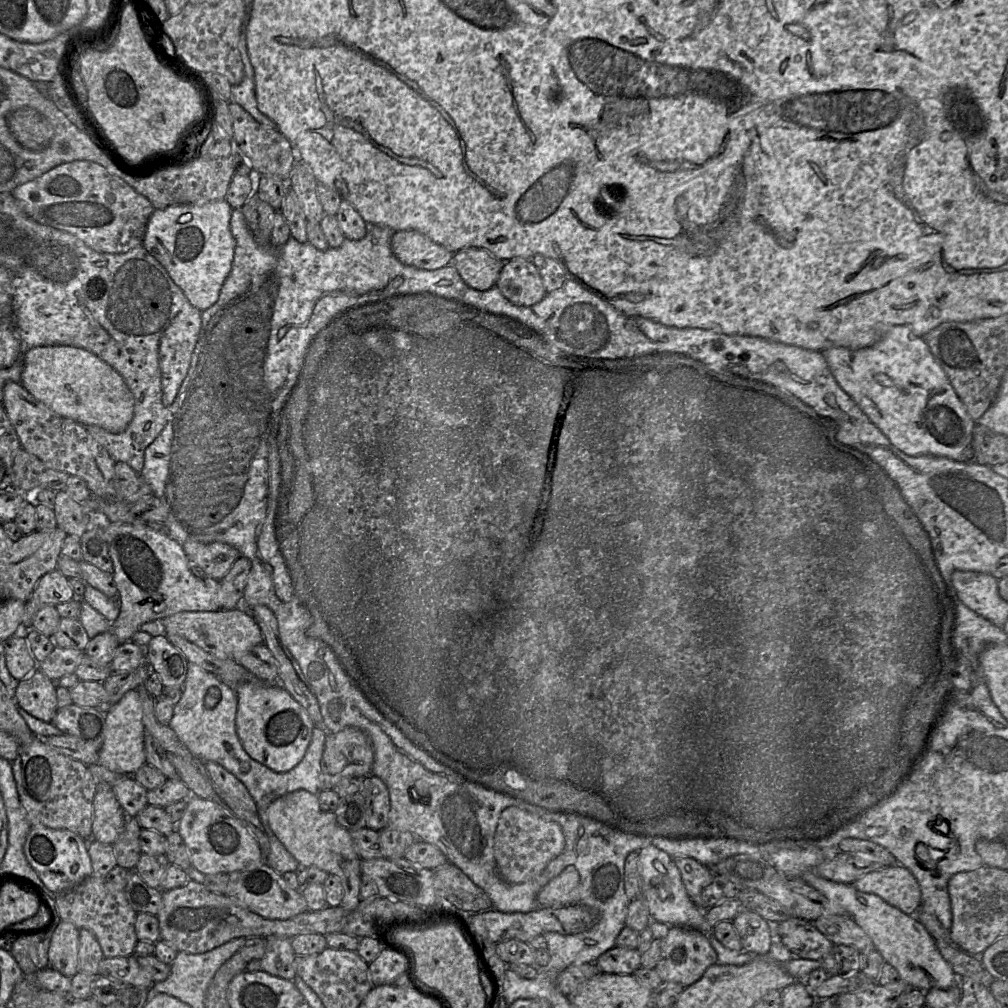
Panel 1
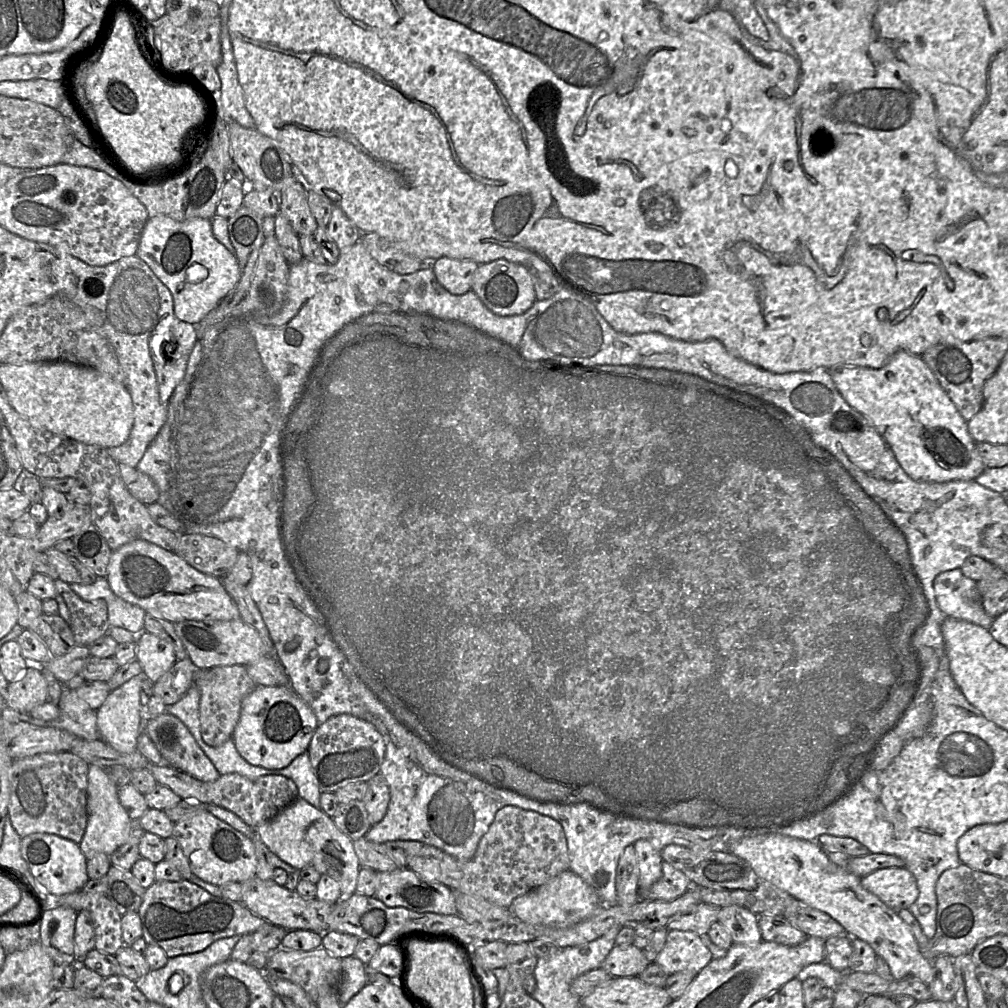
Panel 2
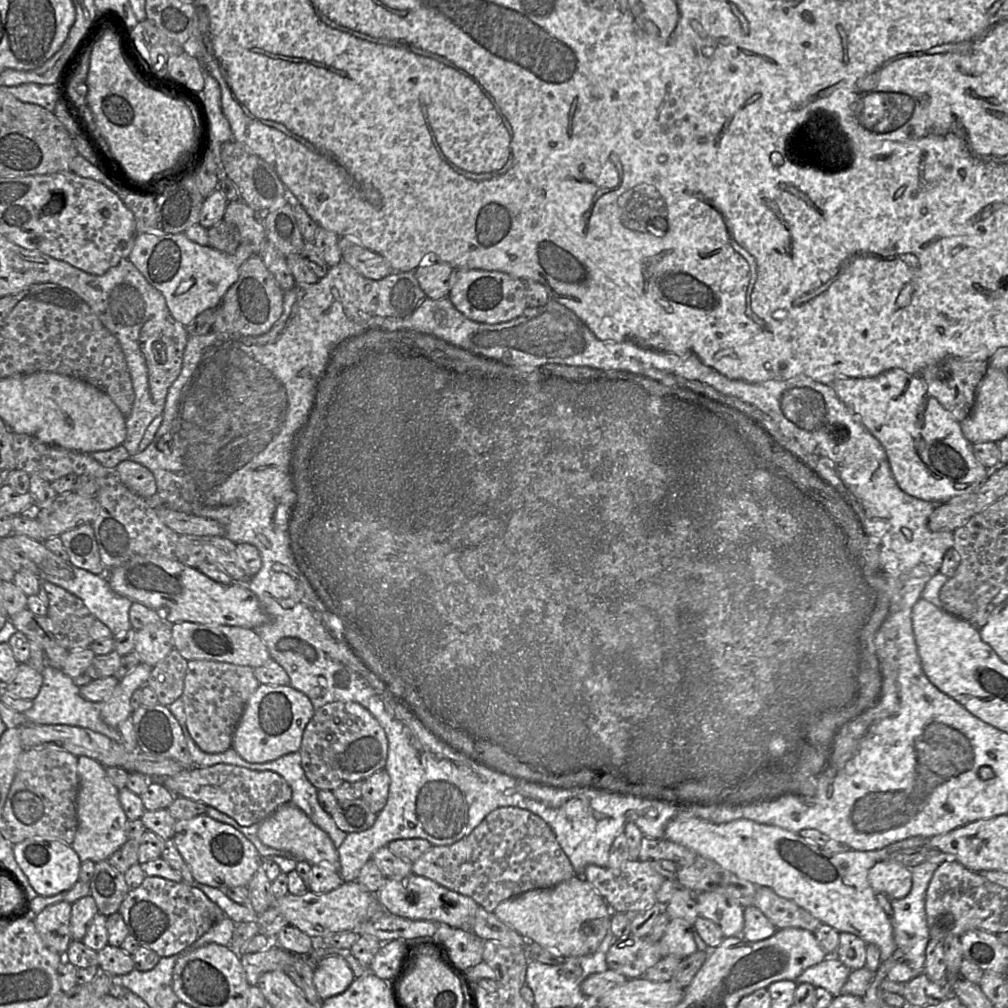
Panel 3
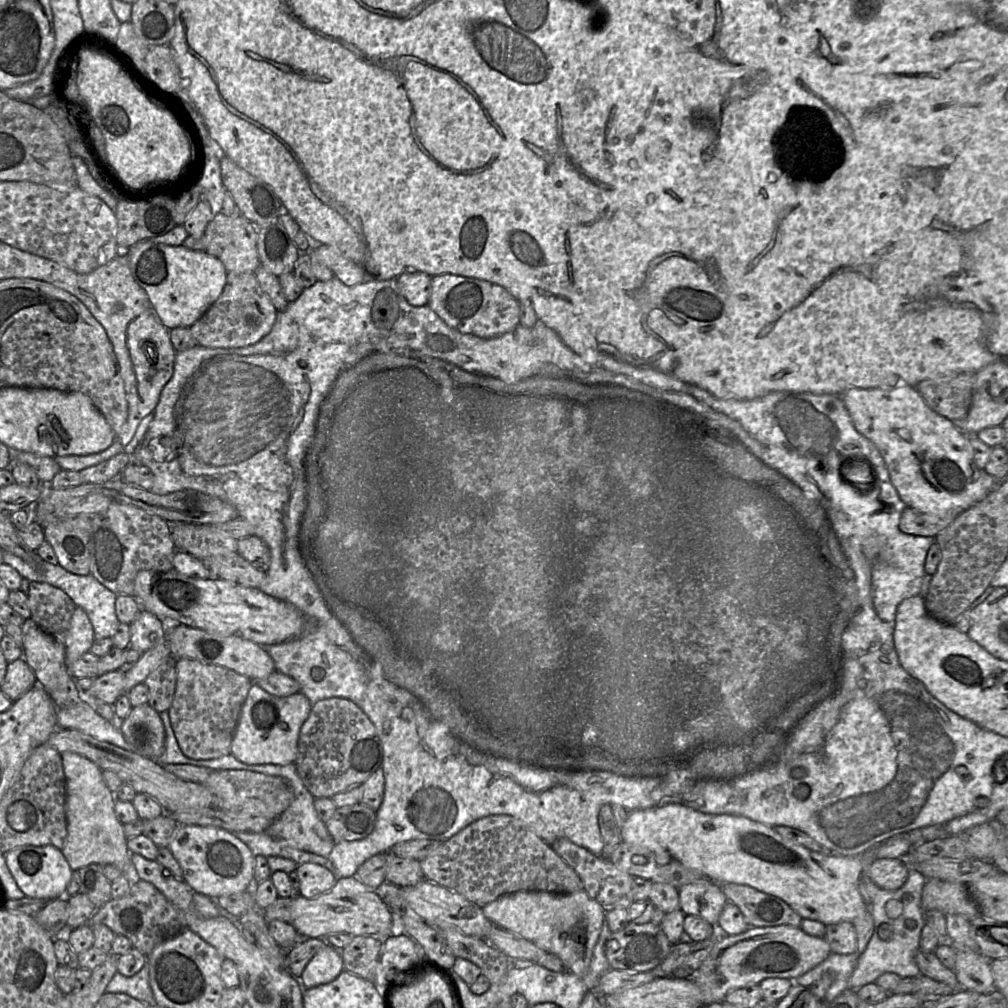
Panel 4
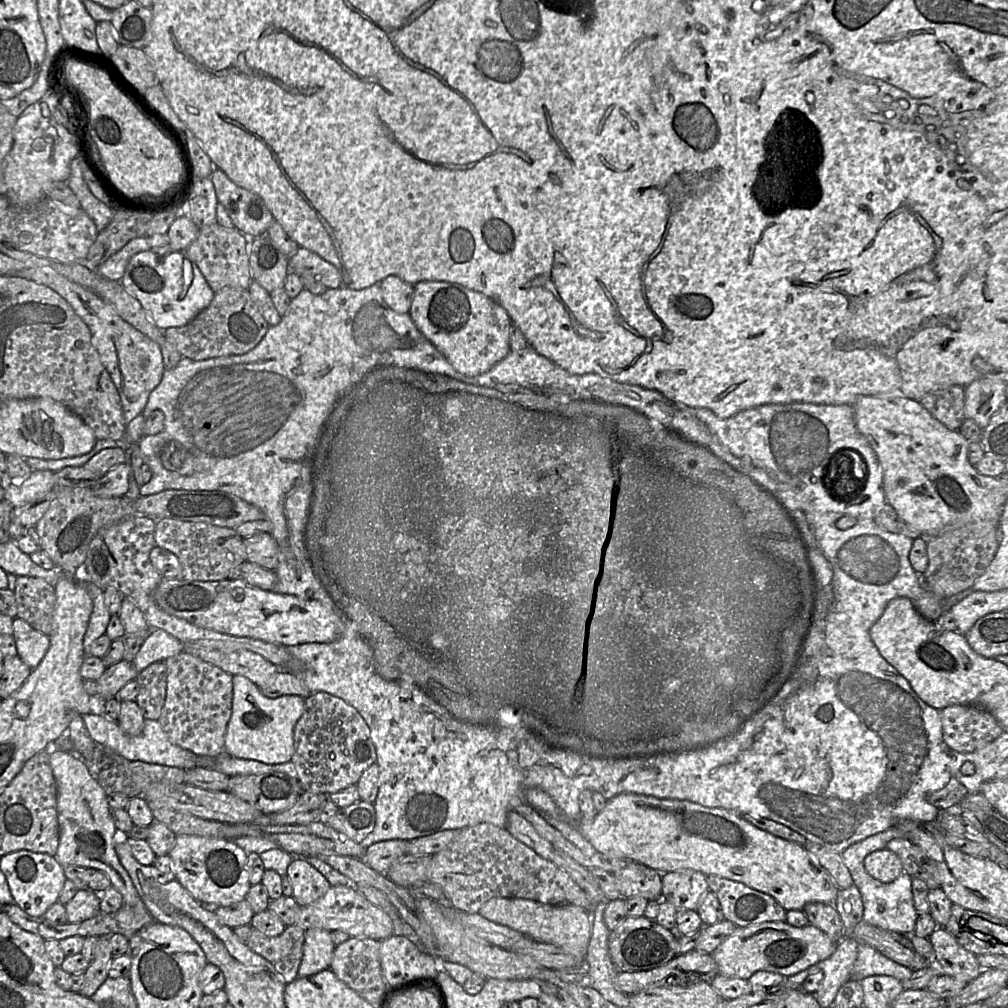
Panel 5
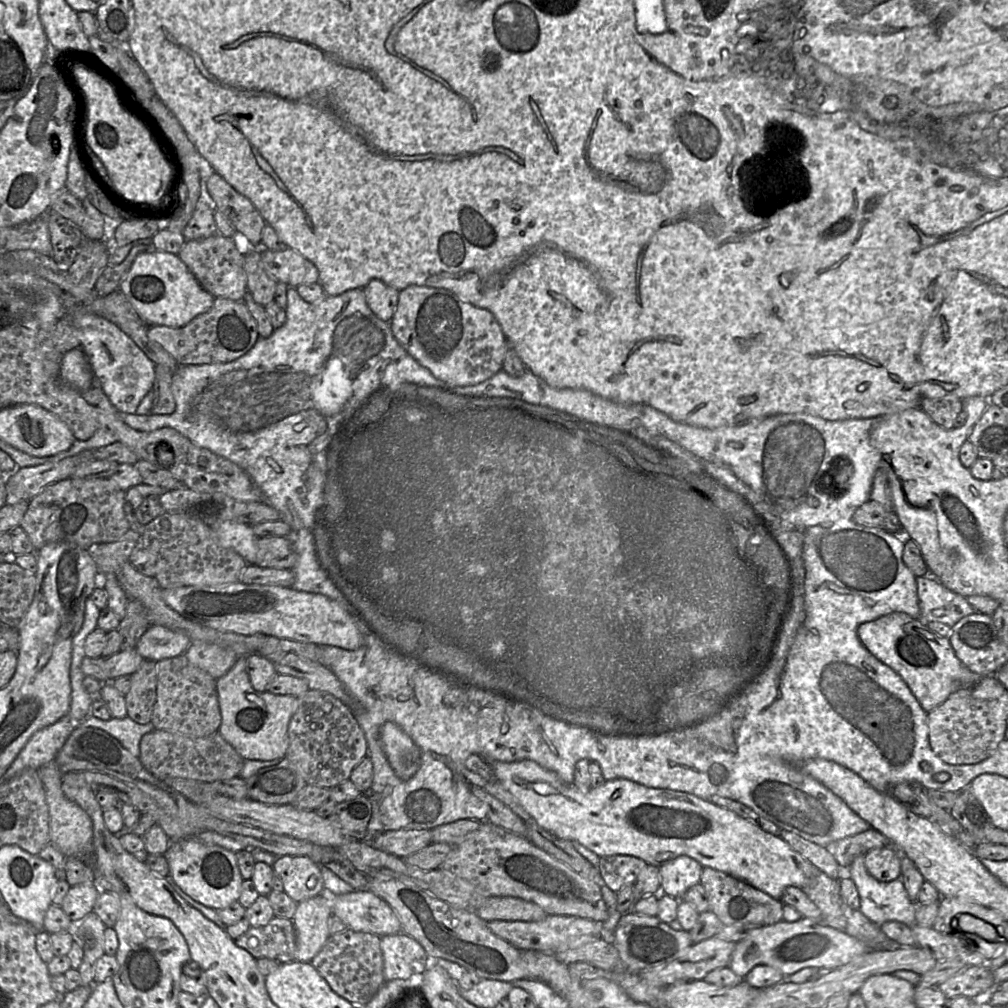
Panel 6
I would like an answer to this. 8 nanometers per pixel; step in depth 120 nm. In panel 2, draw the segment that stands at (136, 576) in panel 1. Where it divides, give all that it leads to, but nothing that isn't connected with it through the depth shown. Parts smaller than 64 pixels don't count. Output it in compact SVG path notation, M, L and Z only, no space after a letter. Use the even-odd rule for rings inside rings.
M145 540L131 541L112 551L106 578L118 597L174 624L184 620L240 619L238 607L221 579L198 571L177 553Z

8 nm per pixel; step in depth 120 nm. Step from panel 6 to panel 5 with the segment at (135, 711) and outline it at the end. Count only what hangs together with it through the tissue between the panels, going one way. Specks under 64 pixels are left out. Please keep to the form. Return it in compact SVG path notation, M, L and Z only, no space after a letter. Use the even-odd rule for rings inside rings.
M164 661L155 662L137 674L135 680L139 693L135 702L149 720L158 720L166 698L167 666Z

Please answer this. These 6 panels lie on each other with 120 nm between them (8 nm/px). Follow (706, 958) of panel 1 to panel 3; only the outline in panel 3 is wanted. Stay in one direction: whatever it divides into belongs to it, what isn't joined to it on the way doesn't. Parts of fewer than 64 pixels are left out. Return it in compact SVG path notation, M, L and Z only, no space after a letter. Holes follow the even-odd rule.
M683 919L669 920L659 944L662 957L676 955L684 959L698 950L693 926Z

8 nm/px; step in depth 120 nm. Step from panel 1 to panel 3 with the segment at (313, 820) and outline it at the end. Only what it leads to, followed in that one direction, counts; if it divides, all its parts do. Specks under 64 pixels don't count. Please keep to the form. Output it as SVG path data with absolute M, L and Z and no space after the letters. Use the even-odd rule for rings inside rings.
M286 804L259 824L258 836L263 844L290 853L297 861L307 861L311 865L322 865L339 871L338 849L329 835L315 825L311 819L293 804Z

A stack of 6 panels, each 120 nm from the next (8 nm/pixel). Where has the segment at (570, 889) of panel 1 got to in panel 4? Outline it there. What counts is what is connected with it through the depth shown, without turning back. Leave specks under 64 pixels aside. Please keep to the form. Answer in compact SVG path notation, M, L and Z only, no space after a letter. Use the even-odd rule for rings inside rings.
M584 890L572 893L552 893L545 891L519 891L504 894L481 908L483 915L495 926L516 933L531 941L547 953L556 955L569 968L569 972L584 977L591 963L593 951L599 938L606 911L589 897Z

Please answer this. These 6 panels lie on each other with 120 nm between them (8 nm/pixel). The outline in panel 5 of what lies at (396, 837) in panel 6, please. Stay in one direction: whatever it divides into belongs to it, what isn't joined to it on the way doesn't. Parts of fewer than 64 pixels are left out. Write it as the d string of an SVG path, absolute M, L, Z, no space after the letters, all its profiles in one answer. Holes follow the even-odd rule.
M391 839L376 842L365 849L361 860L377 872L386 874L391 864L407 853L408 841Z

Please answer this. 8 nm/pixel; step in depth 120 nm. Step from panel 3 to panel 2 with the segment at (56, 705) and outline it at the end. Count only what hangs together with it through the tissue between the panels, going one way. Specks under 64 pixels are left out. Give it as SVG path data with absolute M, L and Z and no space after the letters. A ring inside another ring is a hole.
M64 686L57 705L60 715L55 720L36 719L28 713L19 713L18 719L35 726L63 729L80 739L102 740L97 726L97 711L80 699L75 690Z

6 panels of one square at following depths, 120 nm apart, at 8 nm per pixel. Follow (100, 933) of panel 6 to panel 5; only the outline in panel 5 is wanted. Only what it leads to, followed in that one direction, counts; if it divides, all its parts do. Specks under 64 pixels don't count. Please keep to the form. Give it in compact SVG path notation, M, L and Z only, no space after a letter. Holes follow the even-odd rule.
M108 936L97 937L95 957L84 971L84 982L79 991L84 997L91 998L108 978L108 969L113 959Z

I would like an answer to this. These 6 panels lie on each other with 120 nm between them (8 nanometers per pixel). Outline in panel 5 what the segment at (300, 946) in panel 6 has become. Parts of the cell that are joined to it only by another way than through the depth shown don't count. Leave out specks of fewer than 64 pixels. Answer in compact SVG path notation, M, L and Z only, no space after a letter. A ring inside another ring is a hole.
M320 928L305 930L299 977L309 977L329 968L335 949L330 932Z

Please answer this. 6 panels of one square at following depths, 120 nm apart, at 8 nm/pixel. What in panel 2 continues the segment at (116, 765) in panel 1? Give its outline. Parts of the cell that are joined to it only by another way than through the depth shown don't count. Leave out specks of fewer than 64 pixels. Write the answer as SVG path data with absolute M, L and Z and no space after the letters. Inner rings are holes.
M144 673L112 690L97 710L102 740L122 753L137 751L137 737L144 728L145 708L140 703Z

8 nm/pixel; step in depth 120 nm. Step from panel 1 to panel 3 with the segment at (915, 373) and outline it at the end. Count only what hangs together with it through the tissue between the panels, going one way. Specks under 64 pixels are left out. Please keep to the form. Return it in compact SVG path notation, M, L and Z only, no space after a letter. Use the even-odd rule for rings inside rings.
M891 369L874 377L838 378L831 386L881 443L892 475L906 494L942 504L974 491L986 480L989 470L975 457L973 444L963 435L960 423L928 394L920 374Z

